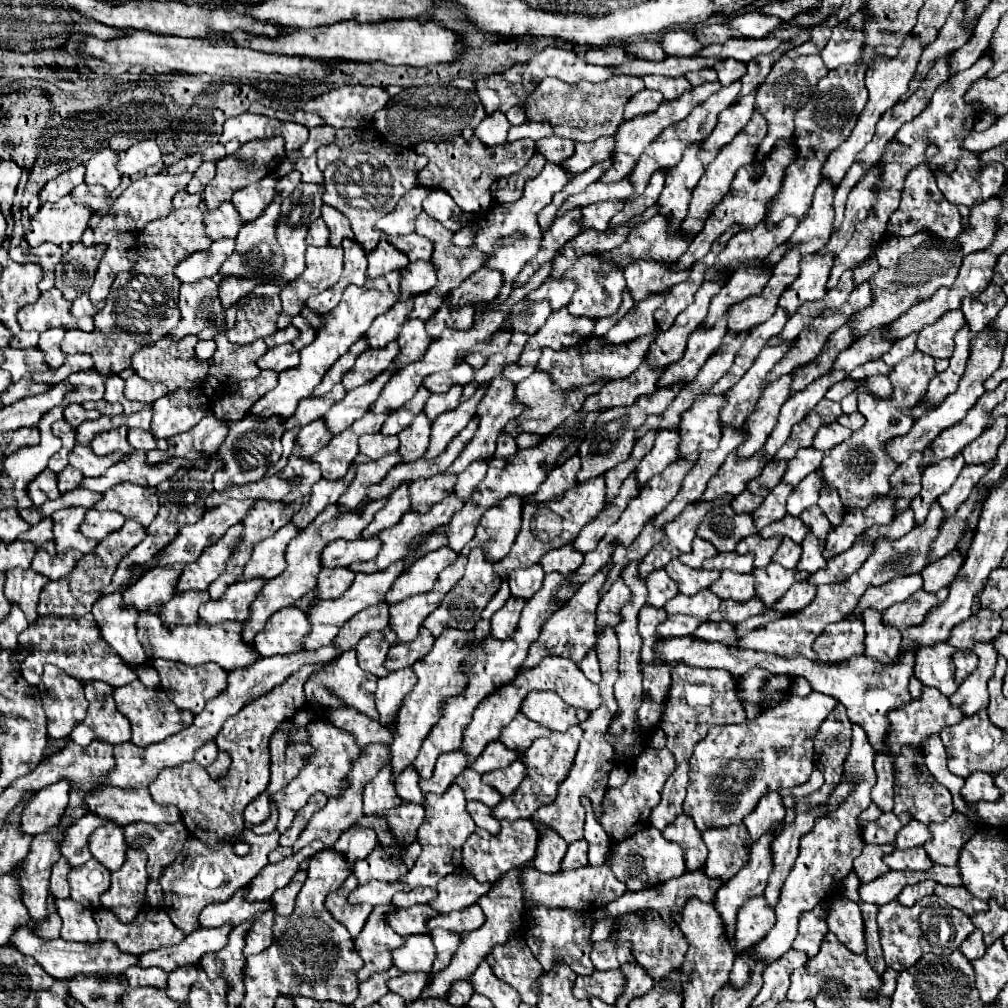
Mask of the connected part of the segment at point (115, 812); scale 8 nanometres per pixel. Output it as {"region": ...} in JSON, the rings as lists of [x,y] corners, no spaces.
{"region":[[[97,789],[87,797],[87,807],[99,817],[105,817],[121,827],[135,821],[153,825],[181,821],[179,809],[175,809],[175,805],[159,805],[151,797],[149,789]]]}

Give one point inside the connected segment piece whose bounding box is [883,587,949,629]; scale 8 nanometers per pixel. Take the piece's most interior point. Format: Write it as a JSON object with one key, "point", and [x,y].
{"point":[911,612]}

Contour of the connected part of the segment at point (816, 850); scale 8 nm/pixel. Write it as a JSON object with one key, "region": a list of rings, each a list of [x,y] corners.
{"region":[[[853,725],[853,745],[851,745],[851,751],[847,755],[845,775],[843,775],[847,781],[853,783],[853,791],[847,795],[847,801],[843,801],[843,805],[839,805],[839,809],[819,817],[819,821],[815,821],[815,829],[811,829],[811,833],[801,837],[799,857],[797,857],[791,873],[787,875],[787,879],[783,883],[781,899],[779,899],[779,905],[775,907],[777,923],[771,929],[771,933],[759,945],[751,945],[751,949],[737,953],[733,969],[729,973],[729,985],[731,987],[741,989],[749,981],[749,975],[751,975],[749,963],[751,961],[771,965],[773,961],[783,957],[791,949],[791,945],[797,937],[797,919],[803,913],[811,911],[815,905],[819,905],[823,899],[833,897],[837,893],[843,893],[843,877],[847,877],[847,873],[853,871],[853,859],[861,853],[861,849],[865,845],[861,835],[859,835],[857,819],[859,819],[861,811],[871,805],[871,785],[875,785],[873,757],[875,757],[875,751],[871,749],[867,735],[863,733],[863,727]]]}

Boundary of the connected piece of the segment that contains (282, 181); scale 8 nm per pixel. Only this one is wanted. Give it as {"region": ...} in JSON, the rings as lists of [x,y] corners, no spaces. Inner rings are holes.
{"region":[[[291,171],[291,173],[287,173],[287,177],[279,177],[277,181],[279,181],[279,197],[275,197],[275,201],[271,201],[271,205],[267,205],[267,209],[263,209],[263,213],[255,221],[243,223],[243,227],[239,229],[239,235],[237,235],[237,245],[235,245],[233,255],[219,269],[221,277],[235,275],[235,277],[257,279],[261,275],[275,273],[275,271],[279,271],[283,267],[285,257],[283,257],[283,249],[281,249],[279,241],[275,237],[275,223],[279,221],[279,205],[301,183],[301,177],[299,177],[299,171]]]}

